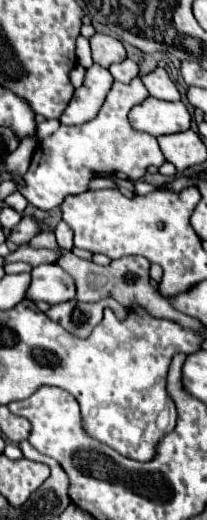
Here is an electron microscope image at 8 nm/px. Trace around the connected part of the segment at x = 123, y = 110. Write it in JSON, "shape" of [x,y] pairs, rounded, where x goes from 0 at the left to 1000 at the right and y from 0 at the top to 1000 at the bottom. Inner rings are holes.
{"shape":[[[647,150],[628,162],[551,158],[464,227],[386,242],[290,242],[261,258],[184,277],[145,323],[106,338],[106,377],[193,404],[251,404],[290,396],[319,377],[415,369],[435,346],[464,338],[551,338],[560,331],[589,331],[638,350],[657,350],[705,335],[715,319],[783,319],[792,296],[773,292],[754,265],[734,258],[647,250],[618,231],[618,215],[657,200],[686,200],[705,188],[715,177],[676,150]]]}

